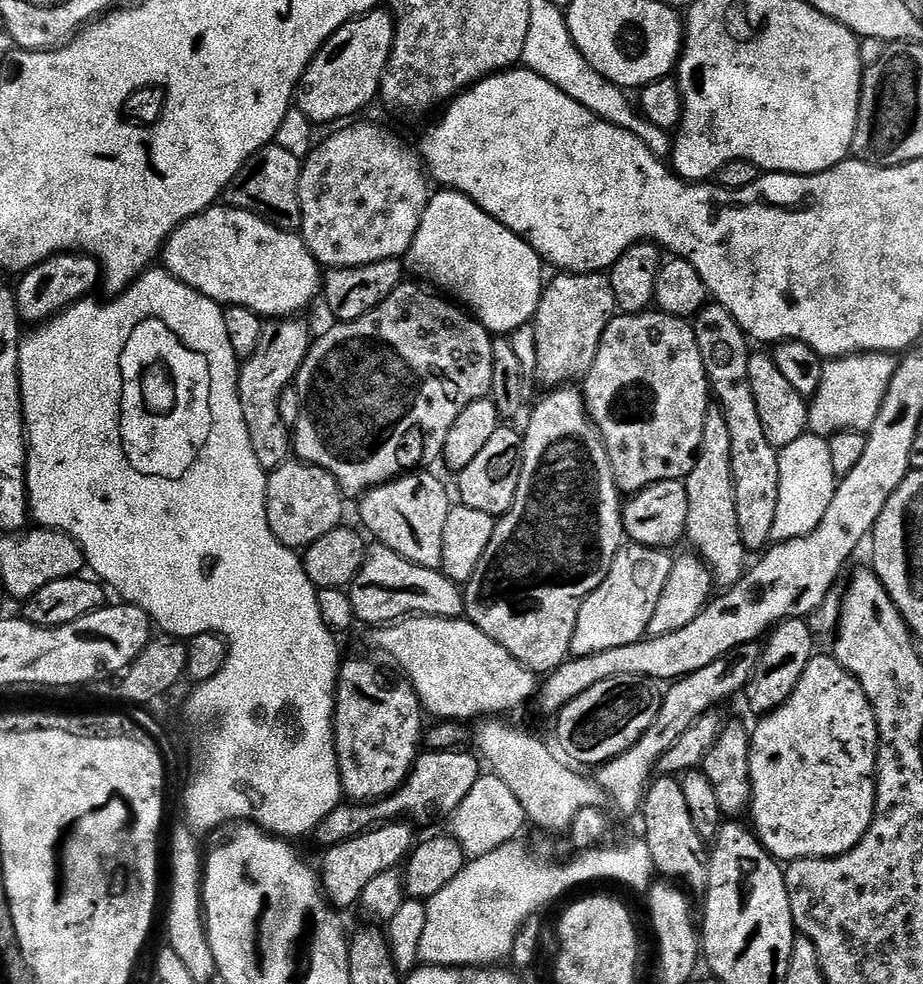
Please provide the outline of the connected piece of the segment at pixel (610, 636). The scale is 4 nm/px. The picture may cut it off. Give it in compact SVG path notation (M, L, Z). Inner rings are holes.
M629 543L621 547L604 584L582 602L578 626L574 626L572 656L598 654L602 650L614 650L614 646L630 646L645 639L650 614L654 614L662 586L666 586L666 578L670 578L673 557L668 555L667 551L647 548L644 544Z

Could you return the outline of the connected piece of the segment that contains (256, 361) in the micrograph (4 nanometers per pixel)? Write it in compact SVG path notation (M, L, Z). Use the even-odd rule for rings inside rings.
M276 318L265 323L264 333L258 342L258 350L254 350L254 354L250 354L239 365L238 398L242 402L242 418L246 418L246 430L250 430L250 446L254 446L254 454L258 454L258 462L266 470L276 468L289 459L290 449L294 444L290 429L282 422L282 414L278 414L278 398L282 390L289 388L295 381L310 347L308 328L304 324L299 324L298 321L299 319L296 318Z

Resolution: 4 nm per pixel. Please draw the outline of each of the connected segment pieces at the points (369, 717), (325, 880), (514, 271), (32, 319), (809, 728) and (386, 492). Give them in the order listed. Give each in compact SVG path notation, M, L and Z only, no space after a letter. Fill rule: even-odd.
M345 659L340 665L340 681L336 683L336 753L340 759L340 786L343 795L352 802L375 802L384 799L391 792L397 790L404 785L404 779L412 773L412 767L416 764L416 758L422 751L422 737L426 732L426 713L420 707L420 699L412 686L411 680L403 675L387 676L382 669L376 664L371 664L368 660L348 660Z
M385 822L371 830L358 834L341 844L333 844L324 856L324 869L318 875L327 899L333 908L356 908L362 898L362 890L378 874L386 874L391 868L399 869L407 861L418 836L412 833L413 825L408 822Z
M440 190L437 193L437 196L435 193L429 199L426 214L422 214L422 222L418 226L418 234L414 234L414 242L406 257L407 271L411 275L413 272L421 276L416 277L421 281L429 280L424 281L429 285L437 284L432 286L459 301L490 334L511 334L531 325L540 305L540 296L544 293L545 261L523 238L483 212L469 196L451 190Z
M59 252L42 261L38 266L28 269L14 284L16 293L16 309L21 321L28 326L39 326L52 319L65 308L78 300L85 299L102 280L100 264L94 256L87 252Z
M816 654L786 703L755 722L756 729L753 727L750 732L750 824L760 843L780 862L846 854L872 825L876 809L876 755L880 739L866 690L837 662L835 655Z
M413 470L405 475L370 488L359 497L360 520L368 527L367 535L397 552L402 558L414 562L418 566L439 569L442 562L442 534L446 531L446 518L454 507L453 501L448 501L448 492L444 484L436 476L431 476L425 470Z

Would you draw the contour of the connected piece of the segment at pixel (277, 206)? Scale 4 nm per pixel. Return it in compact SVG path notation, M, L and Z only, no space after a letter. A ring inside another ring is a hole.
M275 142L268 144L255 152L244 163L242 170L238 170L238 174L234 174L234 178L228 183L228 189L224 191L223 203L229 208L246 210L260 216L287 232L296 232L302 222L302 206L298 198L301 163L300 158L294 157Z

